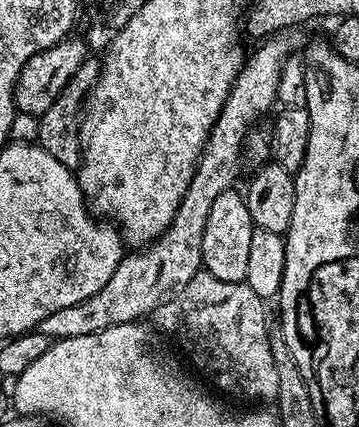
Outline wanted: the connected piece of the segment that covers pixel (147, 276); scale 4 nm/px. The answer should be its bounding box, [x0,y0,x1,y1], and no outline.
[38,30,300,341]

